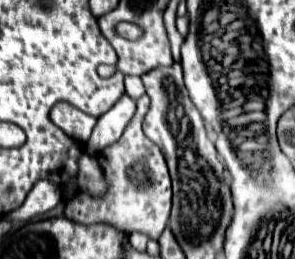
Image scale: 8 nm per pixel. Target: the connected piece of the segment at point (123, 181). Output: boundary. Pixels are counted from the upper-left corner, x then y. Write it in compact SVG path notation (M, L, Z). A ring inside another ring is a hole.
M149 96L137 100L137 112L123 136L101 150L99 164L109 182L109 190L103 198L93 198L85 192L79 192L65 206L65 216L79 224L109 224L121 232L143 232L151 240L159 240L169 222L171 212L171 180L165 158L161 150L143 134L143 120L149 110ZM143 172L143 174L141 174Z

